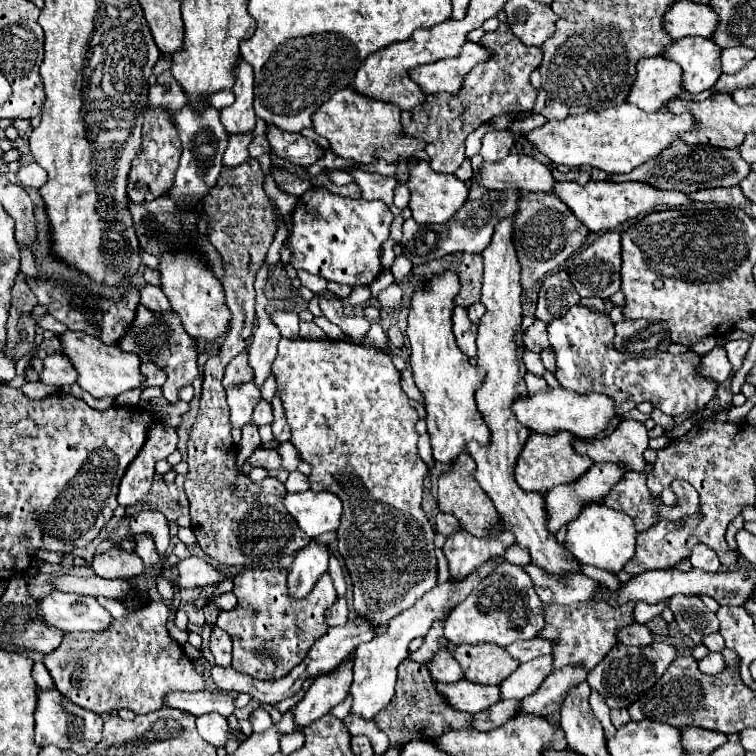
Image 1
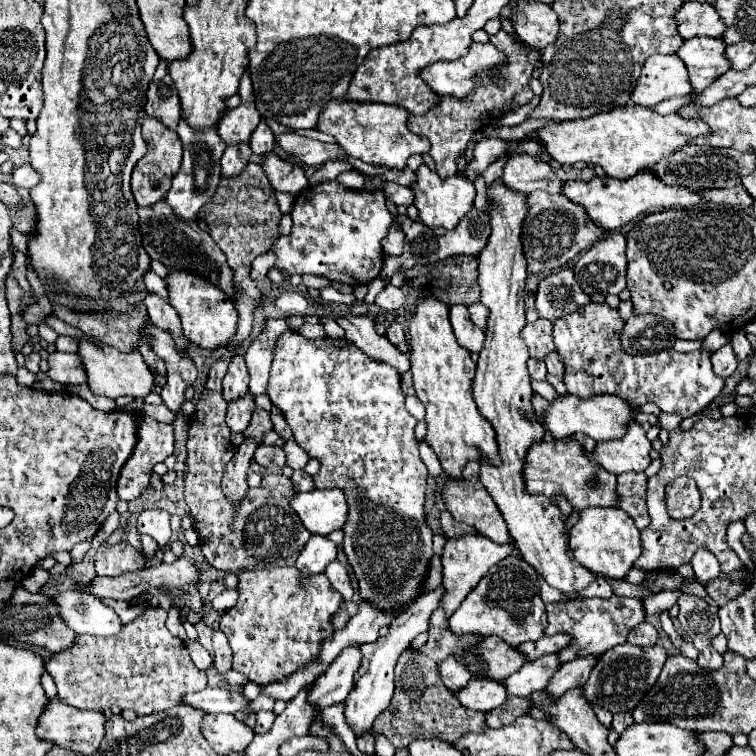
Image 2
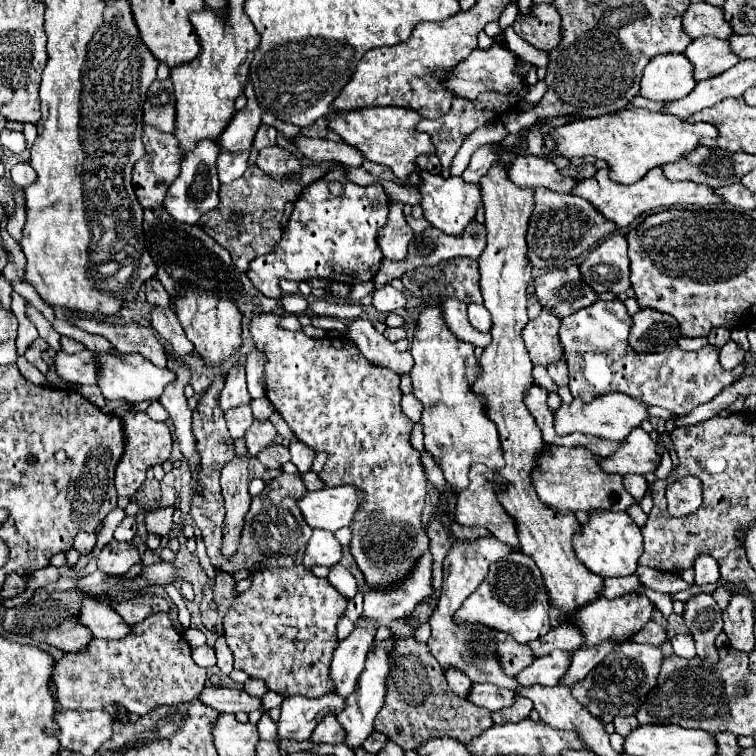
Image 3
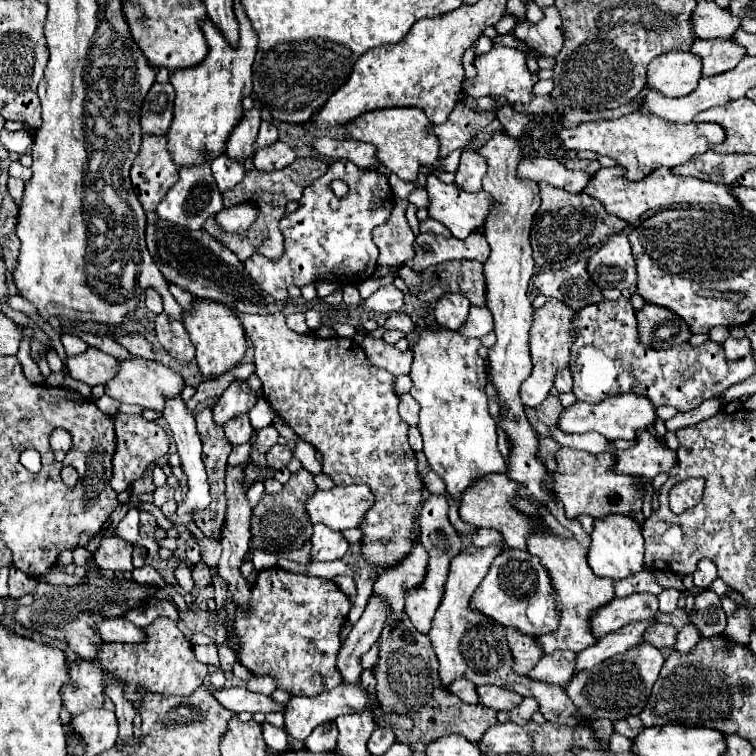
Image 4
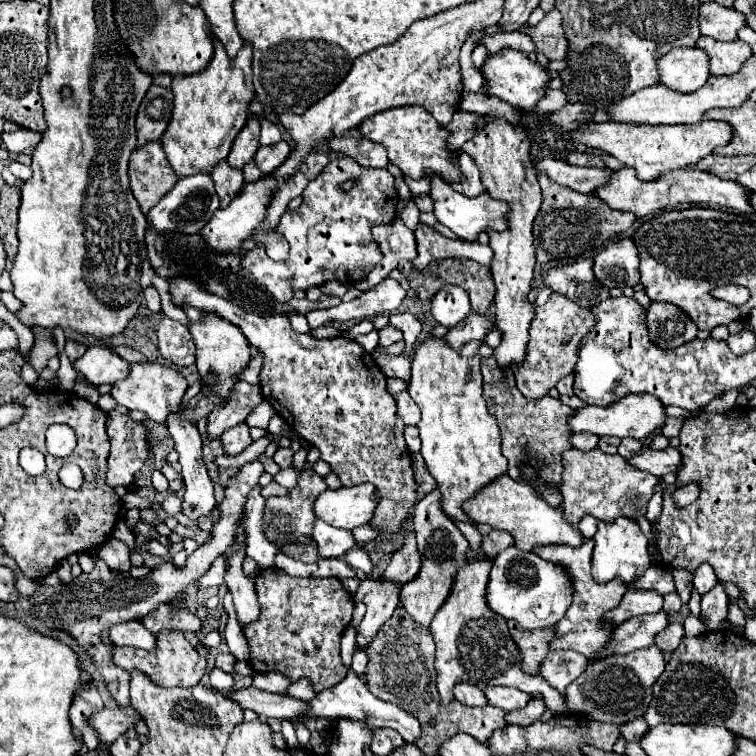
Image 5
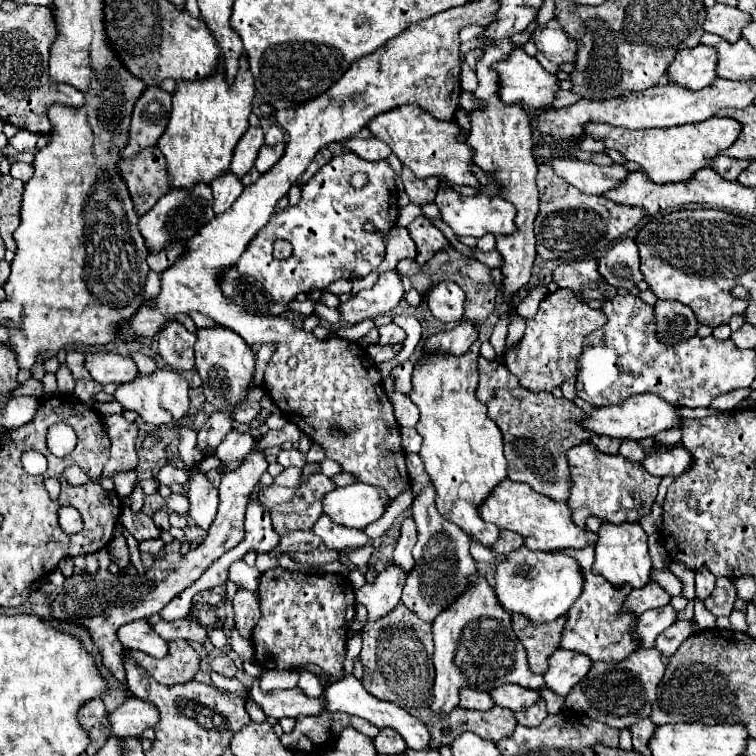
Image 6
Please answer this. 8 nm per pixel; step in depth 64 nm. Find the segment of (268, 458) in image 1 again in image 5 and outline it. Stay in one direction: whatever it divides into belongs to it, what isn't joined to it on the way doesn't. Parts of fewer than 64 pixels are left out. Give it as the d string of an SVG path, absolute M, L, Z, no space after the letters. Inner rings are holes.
M280 448L280 450L274 452L272 458L274 458L274 462L276 462L280 468L288 468L288 466L294 464L292 456L294 456L294 450L292 450L292 448Z

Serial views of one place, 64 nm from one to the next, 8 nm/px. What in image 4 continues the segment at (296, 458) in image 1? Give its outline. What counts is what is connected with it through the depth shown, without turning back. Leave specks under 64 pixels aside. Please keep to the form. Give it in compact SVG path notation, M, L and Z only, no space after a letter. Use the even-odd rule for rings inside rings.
M298 440L296 442L296 450L294 450L294 456L302 462L302 466L312 472L312 474L320 474L322 472L322 464L314 458L314 448L310 444L306 444L304 440Z

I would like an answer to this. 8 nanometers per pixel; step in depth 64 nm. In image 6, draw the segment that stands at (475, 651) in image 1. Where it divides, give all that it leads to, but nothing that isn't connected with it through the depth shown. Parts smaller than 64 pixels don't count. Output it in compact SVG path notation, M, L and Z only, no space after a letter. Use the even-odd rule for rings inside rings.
M512 614L512 628L520 642L524 644L528 652L530 670L536 674L544 674L548 670L548 656L556 652L556 644L560 644L560 632L564 630L566 616L560 616L560 620L552 620L548 624L528 624L528 618L520 614Z

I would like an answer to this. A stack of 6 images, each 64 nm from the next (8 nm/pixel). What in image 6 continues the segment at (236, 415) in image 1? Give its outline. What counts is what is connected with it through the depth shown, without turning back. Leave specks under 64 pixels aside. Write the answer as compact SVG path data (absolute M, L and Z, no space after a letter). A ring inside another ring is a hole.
M230 432L216 450L216 456L224 462L222 464L222 474L228 474L236 466L240 466L238 462L242 462L250 454L252 444L254 444L254 438L250 434Z

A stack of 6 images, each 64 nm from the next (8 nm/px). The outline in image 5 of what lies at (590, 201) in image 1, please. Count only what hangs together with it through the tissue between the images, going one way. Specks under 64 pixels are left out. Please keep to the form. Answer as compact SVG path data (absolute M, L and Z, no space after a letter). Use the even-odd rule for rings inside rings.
M622 168L612 174L612 180L596 190L596 196L600 196L610 208L634 212L638 218L650 216L650 214L662 214L672 210L678 204L710 204L718 208L728 208L736 212L752 212L752 204L748 204L748 196L752 192L744 188L738 182L726 182L718 176L712 176L710 172L702 170L682 170L682 172L668 172L660 180L644 182L640 180L632 168Z

